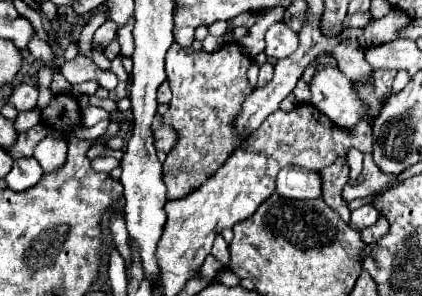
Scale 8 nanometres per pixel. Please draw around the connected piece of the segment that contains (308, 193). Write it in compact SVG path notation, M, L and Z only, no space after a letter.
M285 166L277 174L277 194L293 200L309 200L321 196L321 178L301 166Z

